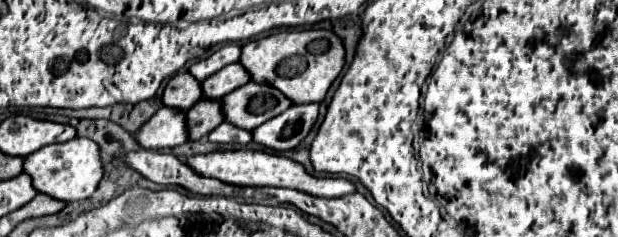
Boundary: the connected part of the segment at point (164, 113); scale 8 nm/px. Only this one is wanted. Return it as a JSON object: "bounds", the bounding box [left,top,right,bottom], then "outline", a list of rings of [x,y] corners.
{"bounds":[135,107,187,149],"outline":[[[161,107],[141,129],[135,133],[135,141],[145,149],[165,149],[187,143],[185,113],[169,107]]]}

